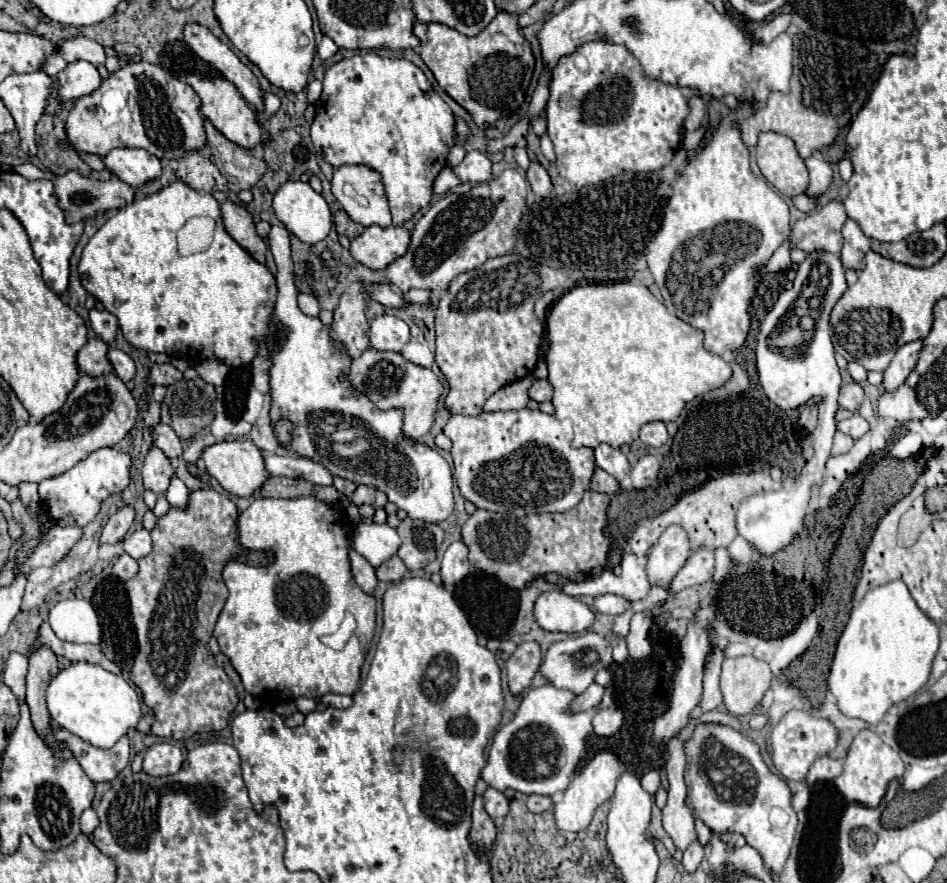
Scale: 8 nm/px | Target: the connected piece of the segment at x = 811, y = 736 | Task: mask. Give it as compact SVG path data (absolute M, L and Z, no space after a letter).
M800 710L788 712L772 730L772 760L786 780L804 780L812 762L836 746L836 728L824 720Z

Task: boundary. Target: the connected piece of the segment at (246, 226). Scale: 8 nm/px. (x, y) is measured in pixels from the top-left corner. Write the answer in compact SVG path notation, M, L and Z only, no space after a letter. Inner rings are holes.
M224 200L220 204L222 210L222 220L224 220L224 228L226 232L240 244L244 246L256 260L264 262L264 254L266 254L266 244L264 240L258 236L252 214L242 206L242 204L234 204L232 200Z

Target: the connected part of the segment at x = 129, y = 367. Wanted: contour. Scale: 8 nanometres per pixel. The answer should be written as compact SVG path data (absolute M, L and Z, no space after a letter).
M108 348L108 360L116 372L116 376L122 380L122 382L130 382L134 378L134 362L130 356L126 356L124 352L116 350L116 348Z

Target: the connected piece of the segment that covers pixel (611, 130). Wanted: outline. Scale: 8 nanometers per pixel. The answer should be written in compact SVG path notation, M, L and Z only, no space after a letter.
M608 40L582 44L572 56L558 62L552 72L550 98L546 106L548 136L554 142L556 166L560 176L582 188L600 180L608 180L620 172L654 172L668 164L682 144L684 120L690 112L688 100L698 96L698 88L672 86L656 78L648 78L638 58L624 46Z

